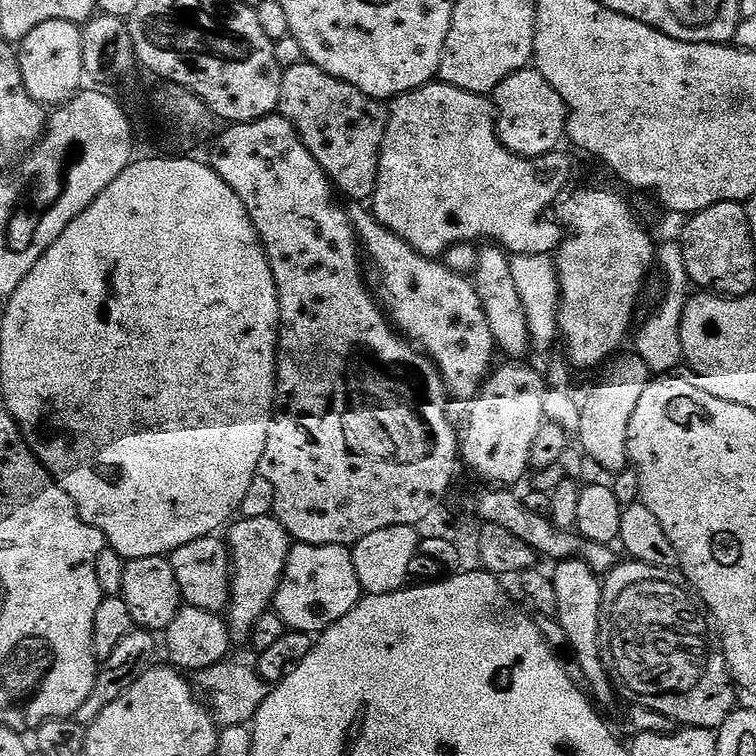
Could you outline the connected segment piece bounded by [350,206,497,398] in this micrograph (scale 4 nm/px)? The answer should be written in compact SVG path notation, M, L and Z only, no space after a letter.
M367 207L353 208L356 209L351 209L350 212L352 227L356 229L363 255L367 259L369 256L373 266L376 267L376 280L380 283L378 300L385 313L407 339L427 352L428 357L440 369L440 377L444 379L453 397L475 397L493 367L492 352L497 351L496 339L490 334L490 322L486 322L486 310L478 298L475 283L461 272L450 270L439 259L424 256L418 250L411 248L398 234L389 230L382 222L378 222Z

